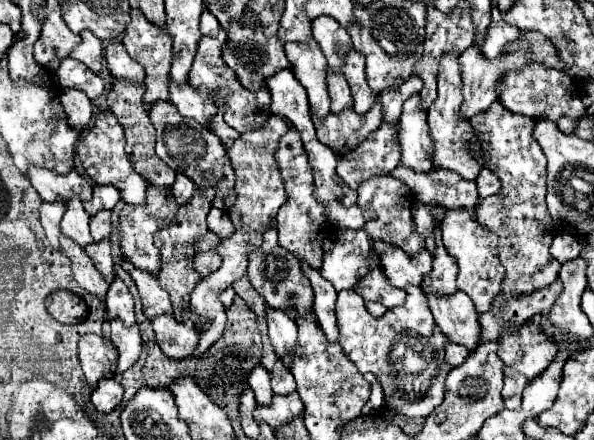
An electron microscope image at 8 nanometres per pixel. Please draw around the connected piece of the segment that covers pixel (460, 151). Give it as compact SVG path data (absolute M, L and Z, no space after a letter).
M444 53L440 59L440 71L438 71L438 99L428 109L430 135L434 141L434 167L460 173L460 177L464 179L476 179L482 169L480 141L474 135L470 121L460 115L462 101L464 101L462 99L462 71L460 71L458 57L454 57L452 53Z

